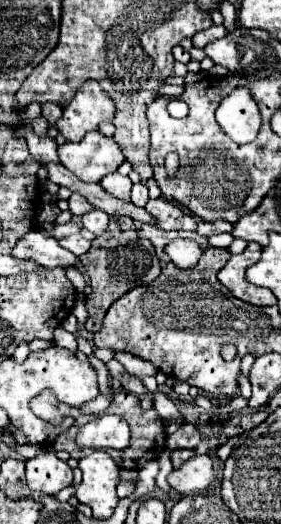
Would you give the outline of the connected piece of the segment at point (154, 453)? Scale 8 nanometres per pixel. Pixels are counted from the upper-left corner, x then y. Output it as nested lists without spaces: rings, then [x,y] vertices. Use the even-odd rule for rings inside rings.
[[[116,392],[106,412],[122,414],[132,432],[130,446],[118,452],[116,464],[120,468],[140,470],[148,460],[156,460],[162,454],[166,448],[166,428],[154,406],[150,410],[142,410],[138,406],[138,396]]]

